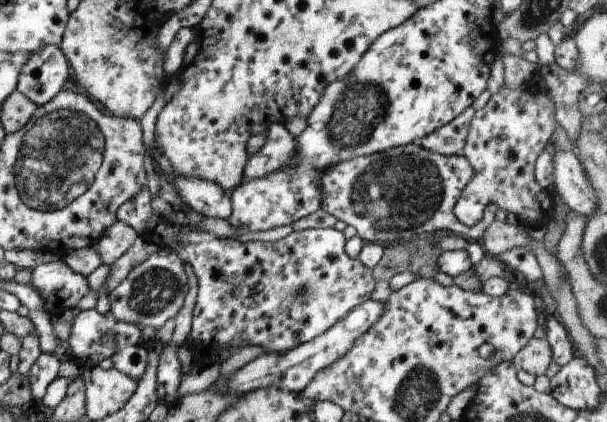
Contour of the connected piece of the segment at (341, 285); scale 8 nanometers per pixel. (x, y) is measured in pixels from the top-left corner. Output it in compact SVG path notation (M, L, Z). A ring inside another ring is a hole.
M155 174L158 180L158 192L150 198L151 220L144 228L143 236L151 239L152 235L161 238L165 247L174 250L174 254L192 268L196 276L197 290L192 310L192 326L187 344L198 344L209 353L206 361L215 360L220 350L230 350L253 346L264 348L264 353L276 352L284 354L292 348L304 344L316 336L320 336L343 319L349 311L369 300L375 281L371 269L366 268L357 258L352 260L346 256L342 231L332 228L308 229L292 231L280 240L262 242L238 242L238 240L218 238L212 233L200 228L202 216L190 210L174 186L160 174Z

